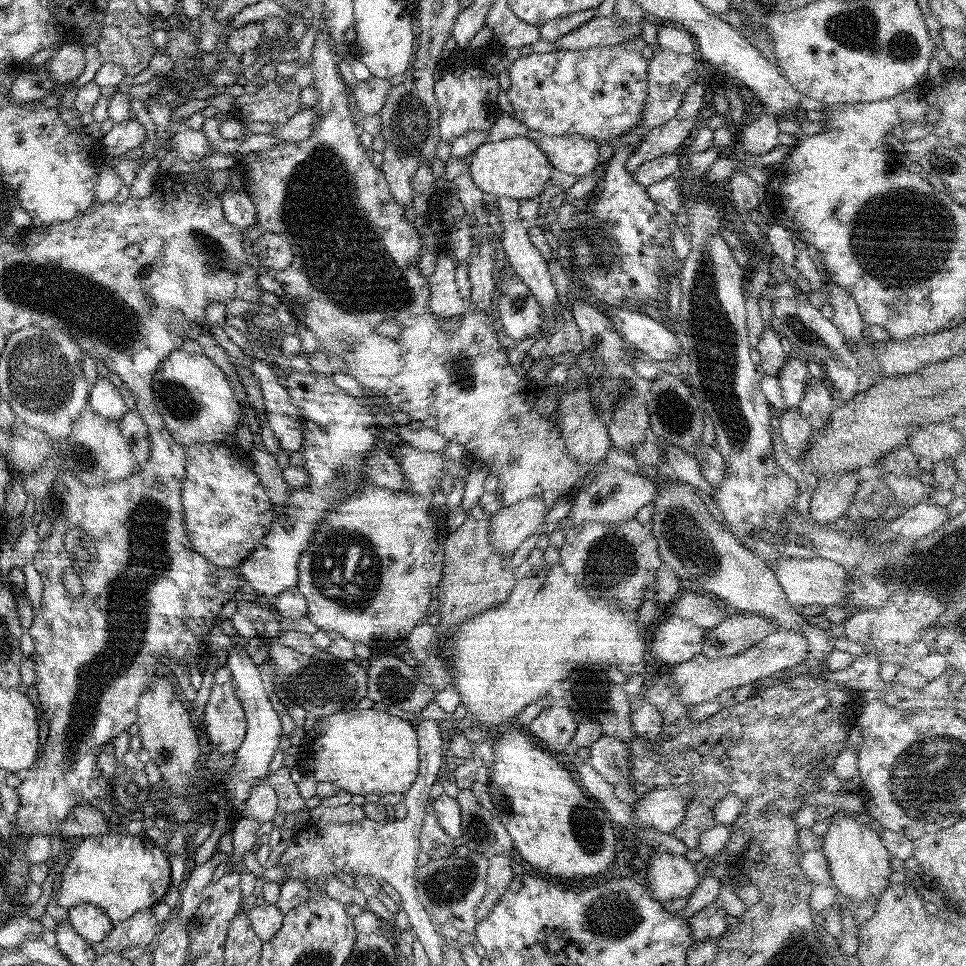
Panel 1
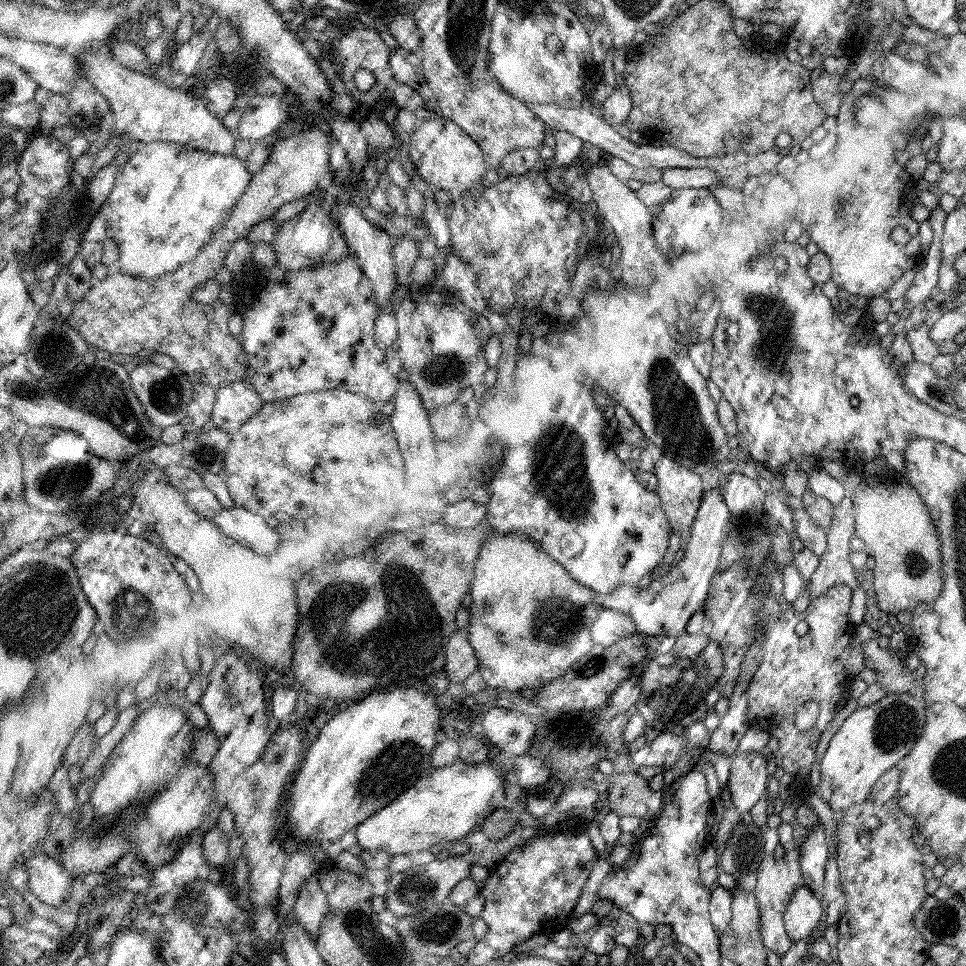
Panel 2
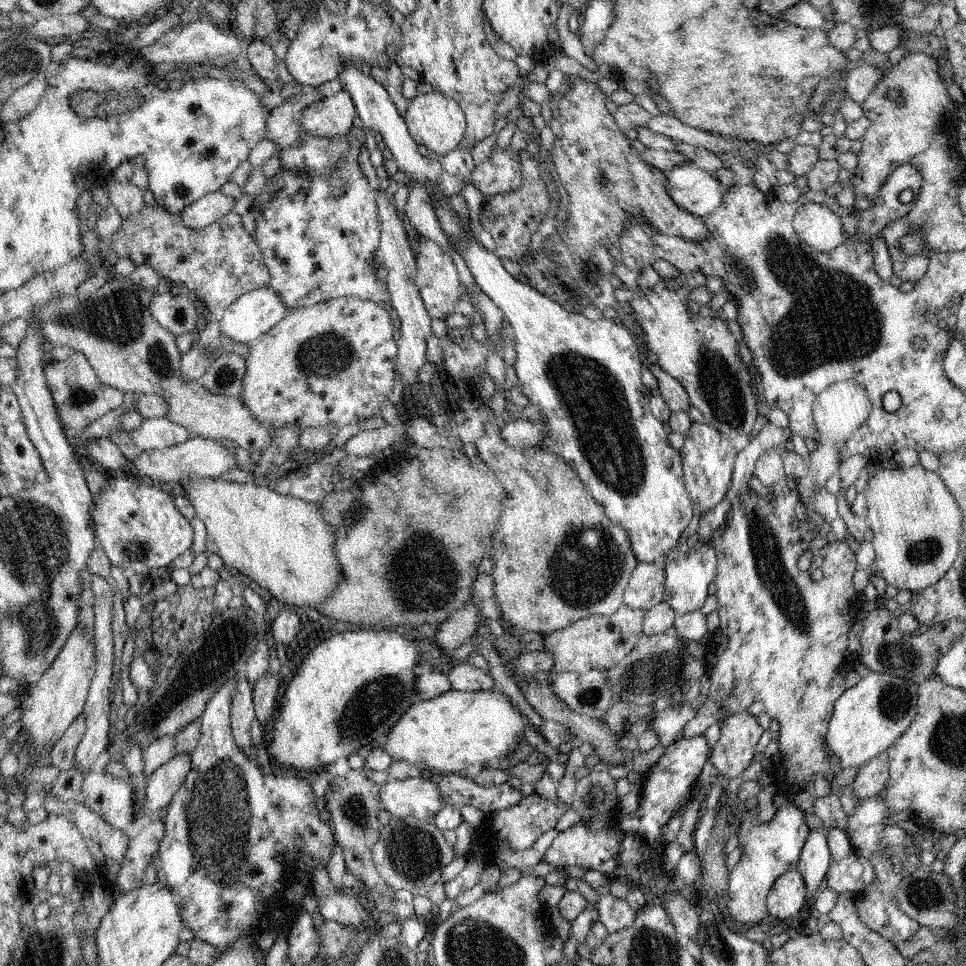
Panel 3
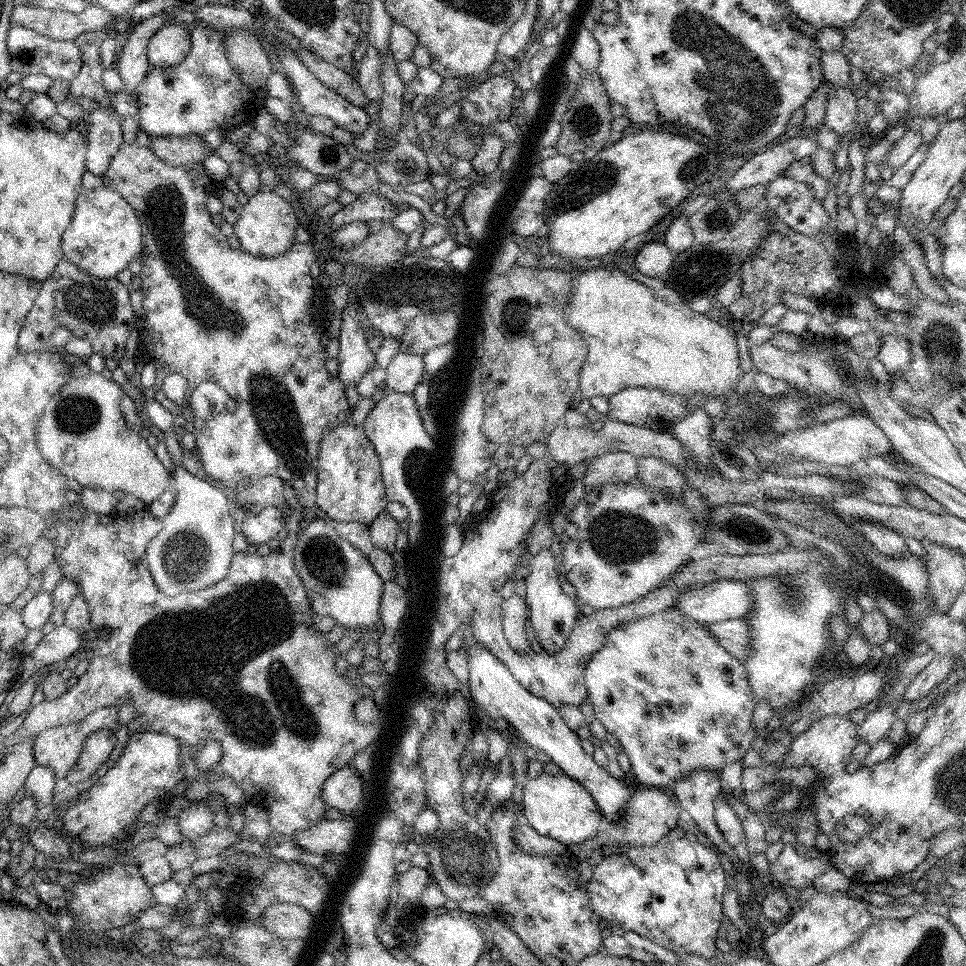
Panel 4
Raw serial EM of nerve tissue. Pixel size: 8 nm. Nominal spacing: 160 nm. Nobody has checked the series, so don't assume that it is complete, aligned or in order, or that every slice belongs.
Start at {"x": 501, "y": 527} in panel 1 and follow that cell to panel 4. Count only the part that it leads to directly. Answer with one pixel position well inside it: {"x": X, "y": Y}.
{"x": 571, "y": 445}

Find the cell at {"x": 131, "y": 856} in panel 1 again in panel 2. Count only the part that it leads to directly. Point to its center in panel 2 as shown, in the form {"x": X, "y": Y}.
{"x": 775, "y": 882}

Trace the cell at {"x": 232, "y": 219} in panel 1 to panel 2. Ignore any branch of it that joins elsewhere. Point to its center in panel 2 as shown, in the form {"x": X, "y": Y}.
{"x": 689, "y": 219}

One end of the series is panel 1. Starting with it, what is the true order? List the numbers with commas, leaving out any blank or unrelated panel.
1, 4, 3, 2

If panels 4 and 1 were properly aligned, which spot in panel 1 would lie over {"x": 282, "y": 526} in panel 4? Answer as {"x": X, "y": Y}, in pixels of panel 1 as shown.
{"x": 137, "y": 417}

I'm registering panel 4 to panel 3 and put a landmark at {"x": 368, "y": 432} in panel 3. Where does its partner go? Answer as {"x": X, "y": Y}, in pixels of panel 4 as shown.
{"x": 570, "y": 455}

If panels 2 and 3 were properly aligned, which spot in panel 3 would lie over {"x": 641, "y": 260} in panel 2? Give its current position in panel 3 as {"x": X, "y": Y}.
{"x": 633, "y": 225}

